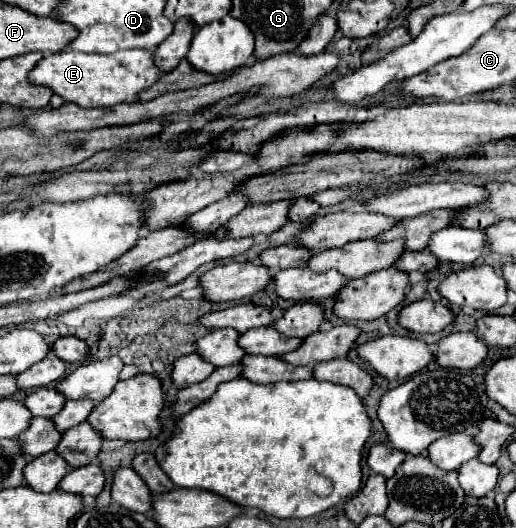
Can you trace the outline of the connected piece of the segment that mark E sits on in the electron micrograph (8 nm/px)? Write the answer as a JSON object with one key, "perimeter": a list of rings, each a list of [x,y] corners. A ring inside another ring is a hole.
{"perimeter":[[[65,49],[41,59],[33,73],[29,73],[29,81],[37,85],[49,85],[53,93],[57,93],[65,103],[75,103],[83,109],[109,109],[117,103],[137,103],[139,93],[161,79],[163,71],[157,69],[153,57],[155,53],[149,49],[127,49],[111,55],[93,55]]]}

